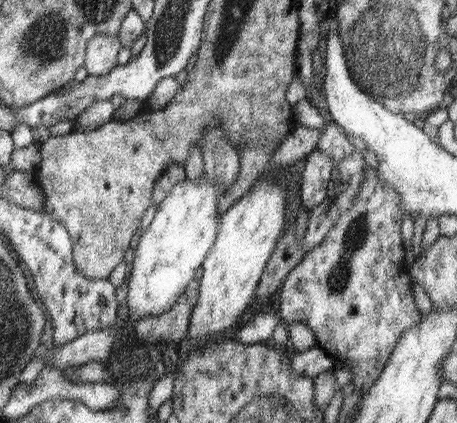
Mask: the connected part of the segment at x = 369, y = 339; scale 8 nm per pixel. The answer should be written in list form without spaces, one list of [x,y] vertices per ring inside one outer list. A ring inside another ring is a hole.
[[[371,166],[364,168],[359,195],[352,208],[340,215],[327,237],[289,273],[279,296],[284,324],[303,322],[315,331],[318,346],[352,369],[355,392],[367,392],[377,382],[405,331],[424,320],[415,301],[410,266],[404,262],[406,247],[401,240],[399,194],[383,185]]]

